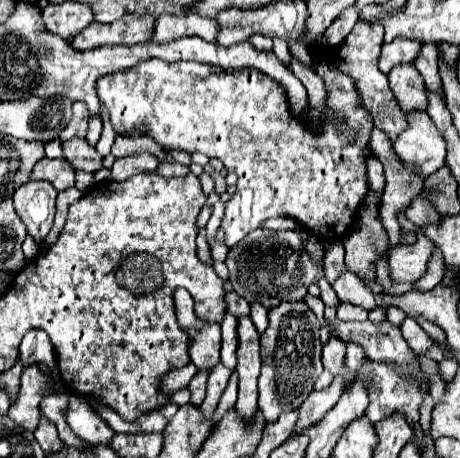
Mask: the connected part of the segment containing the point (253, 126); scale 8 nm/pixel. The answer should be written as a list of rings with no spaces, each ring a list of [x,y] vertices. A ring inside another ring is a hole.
[[[313,53],[313,65],[311,65],[317,75],[323,79],[325,83],[325,93],[327,93],[327,111],[325,111],[325,119],[321,119],[321,127],[313,127],[307,123],[305,117],[295,117],[293,111],[291,111],[291,105],[287,101],[287,91],[277,85],[273,79],[269,79],[267,75],[263,75],[261,71],[255,71],[255,69],[223,69],[223,67],[213,67],[213,65],[205,65],[205,63],[197,63],[197,61],[179,61],[179,63],[167,63],[167,61],[161,61],[161,59],[149,59],[149,61],[141,61],[137,63],[133,69],[129,71],[119,71],[119,73],[113,73],[113,75],[105,75],[97,81],[97,97],[99,101],[107,107],[109,111],[109,117],[111,117],[111,123],[117,131],[117,135],[127,135],[135,129],[141,129],[141,133],[145,137],[151,137],[155,143],[159,143],[165,151],[173,151],[173,149],[179,149],[179,151],[185,151],[185,153],[205,153],[207,157],[217,157],[225,163],[225,169],[227,171],[235,171],[237,177],[239,177],[239,191],[235,191],[233,199],[227,203],[227,209],[225,209],[225,219],[221,223],[221,229],[225,231],[225,243],[229,247],[233,247],[233,243],[239,243],[247,233],[251,233],[253,229],[257,229],[265,219],[271,219],[271,217],[279,217],[279,215],[285,215],[285,217],[291,217],[295,219],[299,225],[303,225],[305,229],[309,229],[311,235],[321,235],[323,241],[329,241],[329,239],[343,239],[355,219],[357,219],[357,213],[359,213],[359,207],[363,205],[365,197],[369,195],[369,181],[367,181],[367,157],[373,155],[369,151],[369,131],[373,129],[373,117],[369,115],[369,111],[365,111],[365,107],[361,105],[361,99],[357,95],[357,87],[355,87],[355,81],[351,77],[347,77],[345,73],[337,71],[337,67],[331,67],[331,63],[325,63],[325,59],[321,55],[315,55]]]

